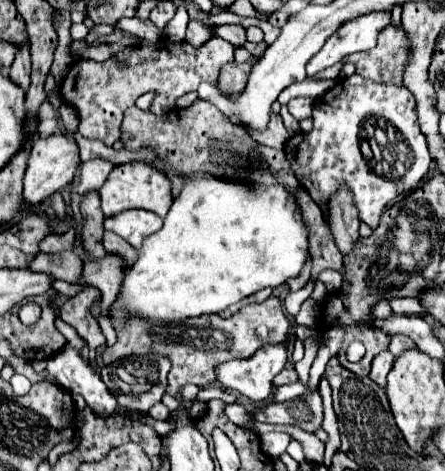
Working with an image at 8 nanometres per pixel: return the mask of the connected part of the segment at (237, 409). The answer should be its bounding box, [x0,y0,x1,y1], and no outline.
[224,403,254,427]

